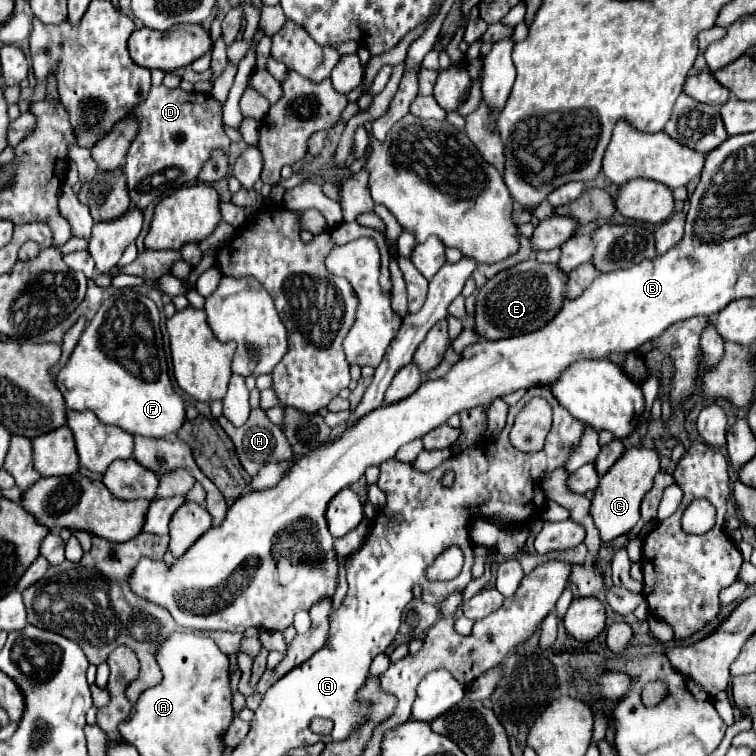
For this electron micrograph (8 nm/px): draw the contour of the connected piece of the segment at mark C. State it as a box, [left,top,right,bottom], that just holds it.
[590,446,660,542]

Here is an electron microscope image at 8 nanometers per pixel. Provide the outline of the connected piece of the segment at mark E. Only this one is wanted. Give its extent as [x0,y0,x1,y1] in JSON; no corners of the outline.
[476,256,566,340]

